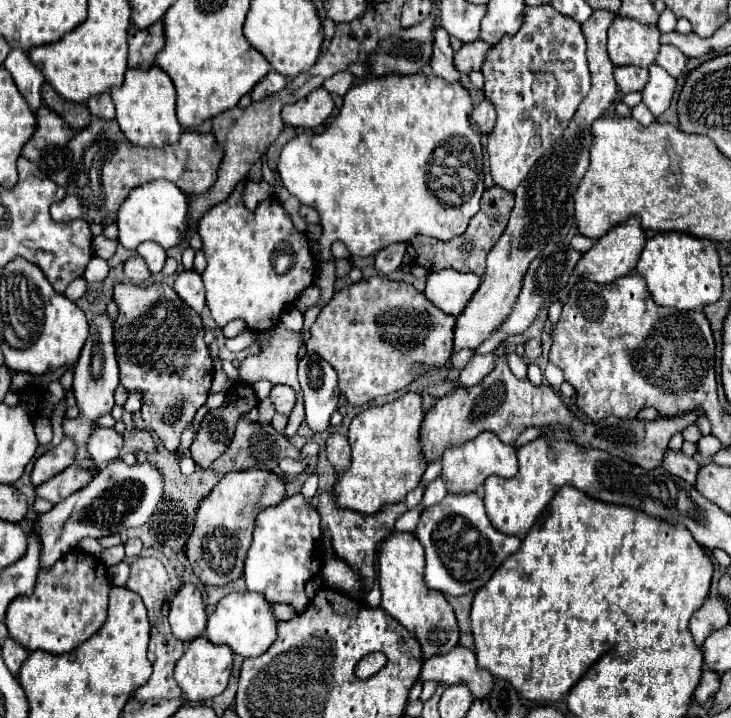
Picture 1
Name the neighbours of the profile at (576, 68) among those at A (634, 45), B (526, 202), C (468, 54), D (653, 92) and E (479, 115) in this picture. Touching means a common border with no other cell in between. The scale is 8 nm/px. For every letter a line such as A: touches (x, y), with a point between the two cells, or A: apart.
A: apart
B: touches (575, 110)
C: touches (485, 57)
D: apart
E: touches (495, 111)

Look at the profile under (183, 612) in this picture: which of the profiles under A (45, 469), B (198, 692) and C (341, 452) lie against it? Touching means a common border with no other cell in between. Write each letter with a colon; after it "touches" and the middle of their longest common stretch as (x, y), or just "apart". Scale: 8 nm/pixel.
A: apart
B: touches (194, 639)
C: apart

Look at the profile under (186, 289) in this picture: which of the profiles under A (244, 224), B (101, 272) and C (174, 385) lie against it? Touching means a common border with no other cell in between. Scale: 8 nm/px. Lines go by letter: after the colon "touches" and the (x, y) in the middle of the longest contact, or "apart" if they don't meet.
A: touches (204, 288)
B: apart
C: touches (184, 301)

